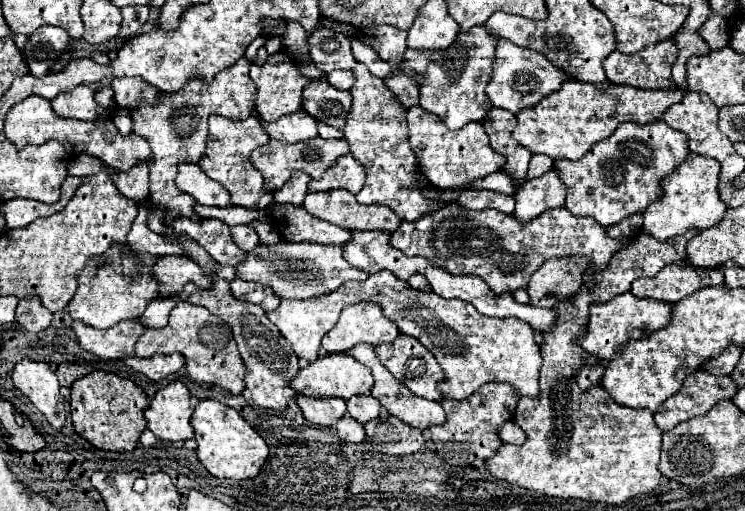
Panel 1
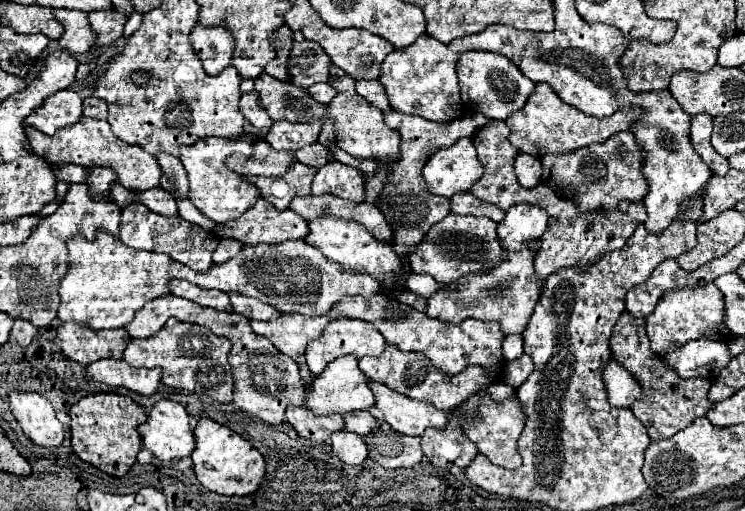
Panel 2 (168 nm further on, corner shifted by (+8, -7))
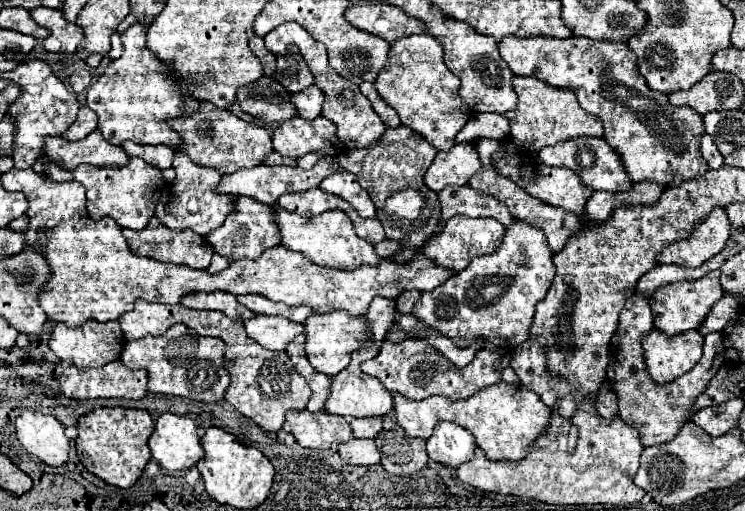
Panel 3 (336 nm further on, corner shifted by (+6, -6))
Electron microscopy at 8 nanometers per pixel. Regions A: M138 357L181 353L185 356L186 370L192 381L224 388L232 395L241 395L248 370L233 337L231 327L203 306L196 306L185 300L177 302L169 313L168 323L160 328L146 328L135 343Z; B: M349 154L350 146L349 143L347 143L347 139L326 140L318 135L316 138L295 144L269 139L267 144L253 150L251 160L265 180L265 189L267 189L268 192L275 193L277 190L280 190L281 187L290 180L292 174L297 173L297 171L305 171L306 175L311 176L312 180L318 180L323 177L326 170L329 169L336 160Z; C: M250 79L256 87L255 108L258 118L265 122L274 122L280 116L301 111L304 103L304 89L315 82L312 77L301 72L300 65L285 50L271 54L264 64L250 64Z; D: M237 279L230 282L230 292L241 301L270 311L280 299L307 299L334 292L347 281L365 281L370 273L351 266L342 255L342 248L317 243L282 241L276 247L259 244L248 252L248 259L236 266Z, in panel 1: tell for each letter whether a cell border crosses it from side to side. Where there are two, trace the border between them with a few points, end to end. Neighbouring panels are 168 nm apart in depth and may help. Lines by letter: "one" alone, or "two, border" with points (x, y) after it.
A: one
B: one
C: one
D: two, border (237, 278), (265, 283), (276, 293), (279, 299)

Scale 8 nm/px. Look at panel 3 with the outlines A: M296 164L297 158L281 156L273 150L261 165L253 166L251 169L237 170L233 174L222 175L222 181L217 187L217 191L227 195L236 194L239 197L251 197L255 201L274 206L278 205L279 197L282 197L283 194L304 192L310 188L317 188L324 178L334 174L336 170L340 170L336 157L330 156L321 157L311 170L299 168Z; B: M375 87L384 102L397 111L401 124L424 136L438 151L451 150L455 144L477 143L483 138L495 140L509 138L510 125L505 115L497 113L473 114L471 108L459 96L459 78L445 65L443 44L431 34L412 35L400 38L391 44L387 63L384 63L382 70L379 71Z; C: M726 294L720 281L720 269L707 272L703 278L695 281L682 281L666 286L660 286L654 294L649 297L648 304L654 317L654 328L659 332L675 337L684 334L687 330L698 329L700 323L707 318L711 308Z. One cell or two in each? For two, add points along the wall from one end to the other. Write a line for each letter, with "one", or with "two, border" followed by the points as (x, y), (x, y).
A: two, border (263, 163), (279, 164), (295, 165)
B: two, border (473, 114), (455, 134), (455, 143)
C: one

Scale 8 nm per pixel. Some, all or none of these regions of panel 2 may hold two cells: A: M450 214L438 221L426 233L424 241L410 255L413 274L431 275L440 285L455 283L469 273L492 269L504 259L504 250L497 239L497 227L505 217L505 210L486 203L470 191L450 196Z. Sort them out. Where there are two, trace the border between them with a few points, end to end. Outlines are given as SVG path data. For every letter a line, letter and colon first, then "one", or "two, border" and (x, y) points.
A: two, border (450, 213), (486, 216), (498, 223)

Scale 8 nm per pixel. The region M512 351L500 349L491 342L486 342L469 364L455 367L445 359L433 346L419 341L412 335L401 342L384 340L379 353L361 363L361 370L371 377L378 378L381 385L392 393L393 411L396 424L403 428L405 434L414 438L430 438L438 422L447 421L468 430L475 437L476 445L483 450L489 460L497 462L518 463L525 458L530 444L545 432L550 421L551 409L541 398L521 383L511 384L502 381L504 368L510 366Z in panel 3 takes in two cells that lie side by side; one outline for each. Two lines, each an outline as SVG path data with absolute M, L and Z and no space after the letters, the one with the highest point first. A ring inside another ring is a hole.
M412 335L401 342L384 340L379 353L361 363L360 367L365 374L378 378L389 393L398 393L413 400L441 395L455 402L502 382L502 372L510 366L511 355L512 351L500 349L491 342L486 342L484 348L479 350L467 366L459 368L445 359L433 346L415 339Z
M497 382L483 388L473 396L453 402L441 395L423 400L413 400L392 393L396 424L405 434L414 438L430 438L438 422L447 421L468 430L475 437L476 445L489 460L518 463L525 458L530 444L545 432L550 421L551 409L541 398L521 383Z

